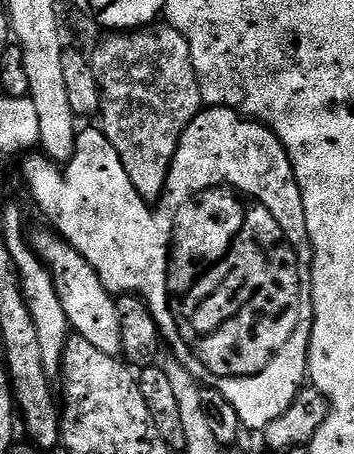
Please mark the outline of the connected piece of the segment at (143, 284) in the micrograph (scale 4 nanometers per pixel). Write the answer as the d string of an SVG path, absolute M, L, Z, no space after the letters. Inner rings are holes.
M206 106L191 121L191 125L187 125L187 129L179 141L179 149L171 161L171 169L165 182L165 192L152 207L146 203L143 196L135 193L135 185L131 185L131 177L127 177L127 169L123 169L123 161L119 161L119 153L115 153L115 149L111 145L111 141L107 141L104 131L96 126L93 127L87 128L86 131L84 128L78 134L75 154L69 158L68 163L64 164L63 169L40 153L29 153L24 156L23 162L25 164L21 167L21 175L29 182L29 191L33 194L38 209L49 218L48 226L56 231L62 239L67 240L88 261L91 269L95 269L95 273L99 273L99 281L103 281L105 288L114 297L131 294L140 296L153 315L154 321L157 322L164 346L166 348L169 346L168 350L171 354L183 365L183 369L187 369L187 373L191 373L191 377L197 379L202 388L223 393L223 397L227 397L227 401L231 401L235 413L239 413L242 428L249 430L250 427L257 433L264 432L265 427L271 425L271 421L275 421L275 417L287 413L287 407L291 405L291 401L295 401L295 397L301 392L302 387L306 386L309 369L309 342L313 332L313 246L309 243L307 217L303 209L301 190L297 184L291 161L287 157L279 137L275 137L275 133L270 127L264 127L262 123L255 123L237 111L226 107ZM217 175L225 175L225 177L237 175L237 177L241 177L241 181L243 179L253 181L253 183L259 181L263 185L259 189L265 189L265 195L269 189L269 197L273 203L273 217L271 217L271 211L255 209L255 211L247 213L249 221L243 227L243 221L237 215L239 211L231 209L233 205L237 205L235 199L233 199L233 203L229 203L229 197L221 197L221 193L217 193L215 189L203 193L203 183L217 183Z

